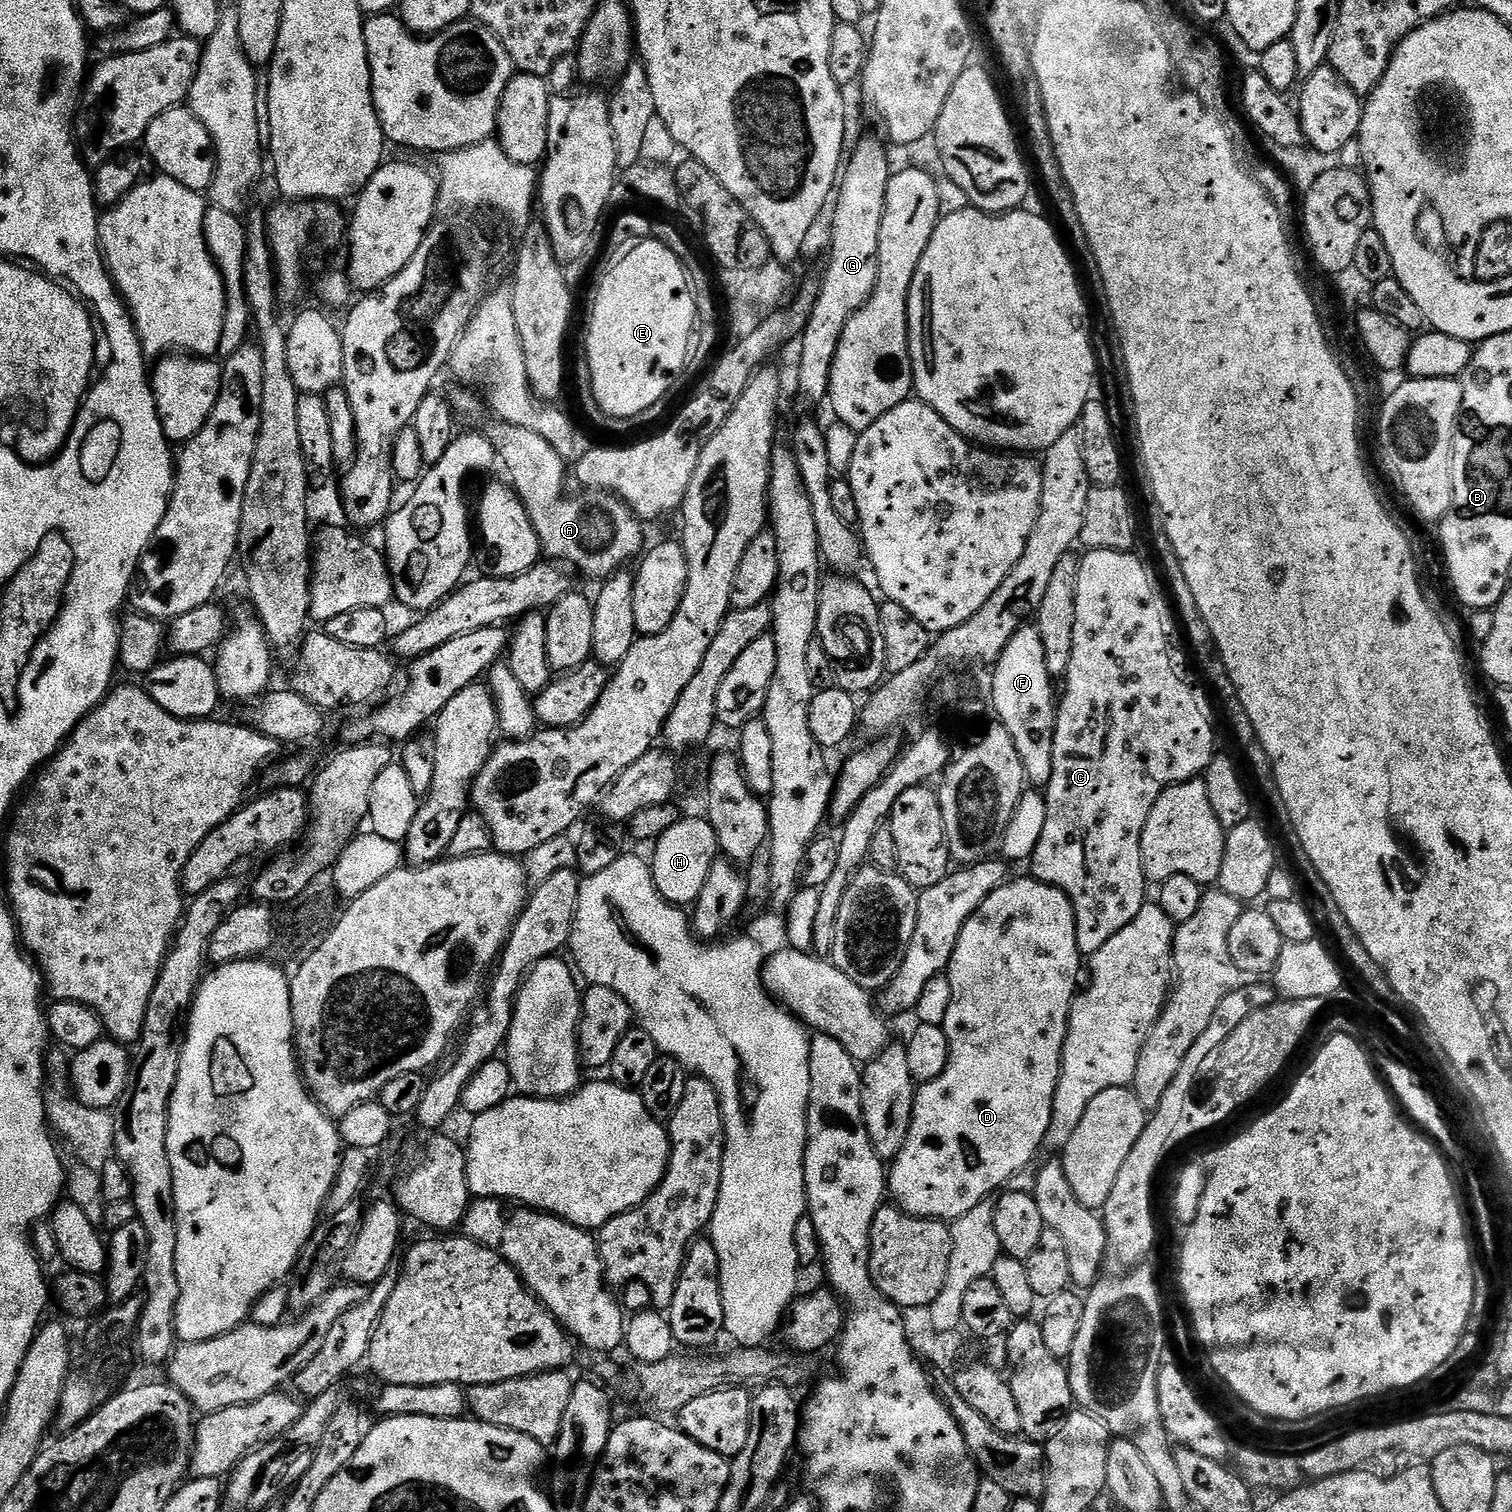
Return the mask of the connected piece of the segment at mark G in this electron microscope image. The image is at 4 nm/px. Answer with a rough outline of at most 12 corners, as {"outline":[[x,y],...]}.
{"outline":[[885,141],[851,149],[832,249],[798,341],[801,398],[827,397],[842,332],[880,277]]}

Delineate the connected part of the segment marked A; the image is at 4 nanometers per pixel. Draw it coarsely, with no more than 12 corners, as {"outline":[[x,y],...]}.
{"outline":[[486,429],[545,557],[603,582],[645,551],[615,494],[567,496],[565,457]]}

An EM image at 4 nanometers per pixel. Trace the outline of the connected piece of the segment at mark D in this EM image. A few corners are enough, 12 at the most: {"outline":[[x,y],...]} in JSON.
{"outline":[[1028,874],[962,926],[886,1176],[951,1222],[1042,1152],[1082,957]]}

